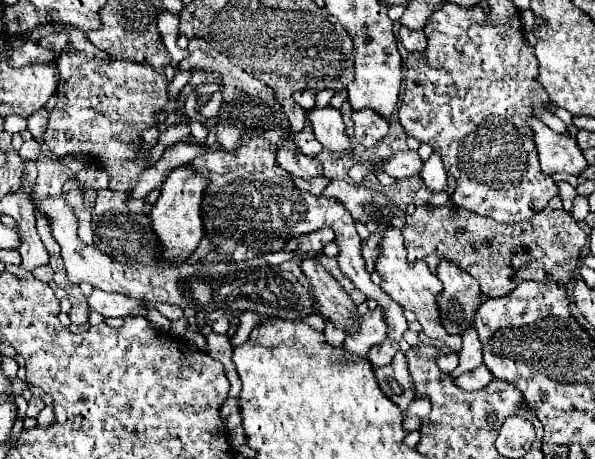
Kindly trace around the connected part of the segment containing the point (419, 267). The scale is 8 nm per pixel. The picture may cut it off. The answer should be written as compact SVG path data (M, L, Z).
M385 227L383 229L383 237L381 237L381 245L379 245L381 253L377 257L375 263L375 271L381 275L381 289L393 299L397 301L403 309L411 309L417 315L417 321L423 327L423 333L427 337L439 339L443 345L447 345L451 351L459 353L461 351L461 337L451 337L445 333L445 329L441 327L439 315L437 315L437 301L435 295L441 291L441 281L429 271L425 261L409 261L405 255L405 245L403 245L403 237L401 237L401 229L399 227Z

